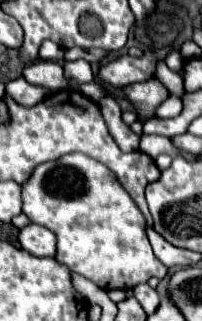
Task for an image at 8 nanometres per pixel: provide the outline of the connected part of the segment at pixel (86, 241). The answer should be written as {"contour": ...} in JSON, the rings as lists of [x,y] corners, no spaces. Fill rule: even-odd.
{"contour":[[[66,154],[60,160],[40,164],[30,180],[22,186],[22,212],[40,226],[52,230],[58,238],[56,260],[66,264],[72,272],[92,280],[104,290],[130,290],[142,282],[148,282],[152,276],[164,278],[168,268],[154,256],[152,246],[146,236],[146,220],[140,208],[134,204],[130,194],[122,190],[120,180],[98,160],[86,154]]]}

